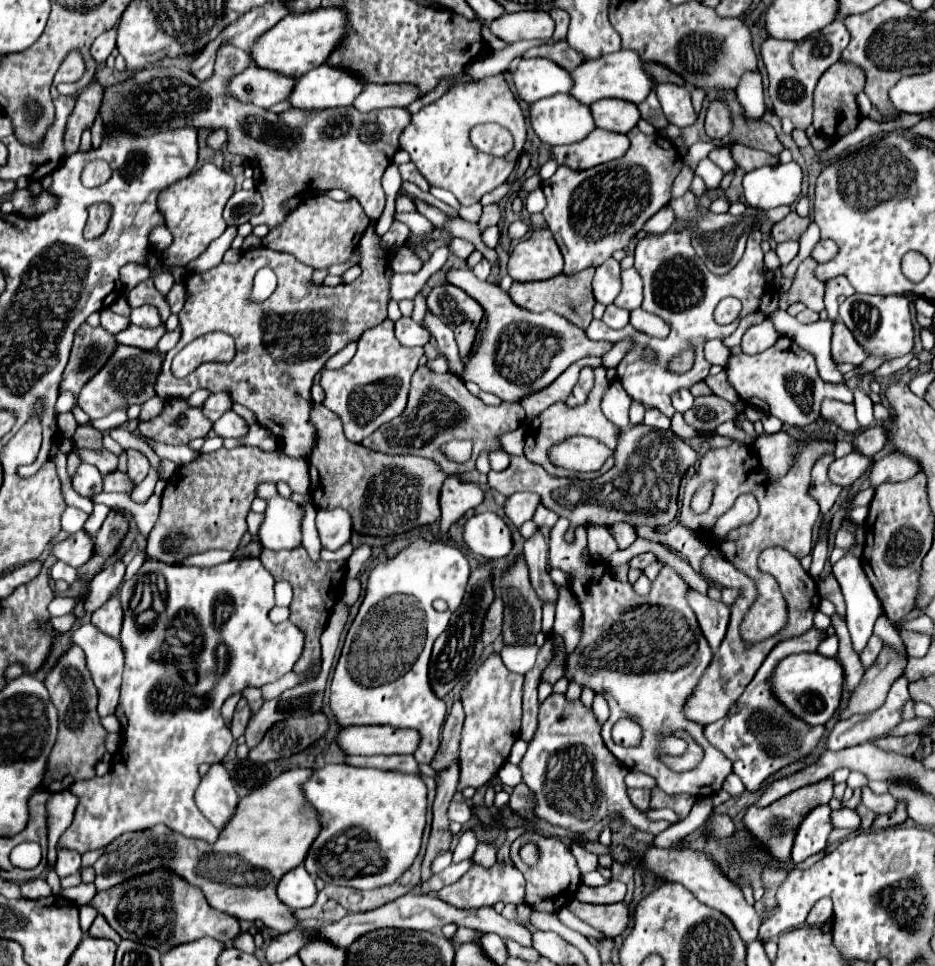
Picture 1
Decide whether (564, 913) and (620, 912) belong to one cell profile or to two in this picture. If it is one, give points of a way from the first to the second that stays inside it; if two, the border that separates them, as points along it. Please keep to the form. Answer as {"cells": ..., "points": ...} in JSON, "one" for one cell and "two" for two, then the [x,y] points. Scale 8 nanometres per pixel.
{"cells":"two","points":[[566,907],[575,916],[577,916],[579,920],[586,922],[595,930],[598,930],[601,934],[603,934],[605,938]]}

